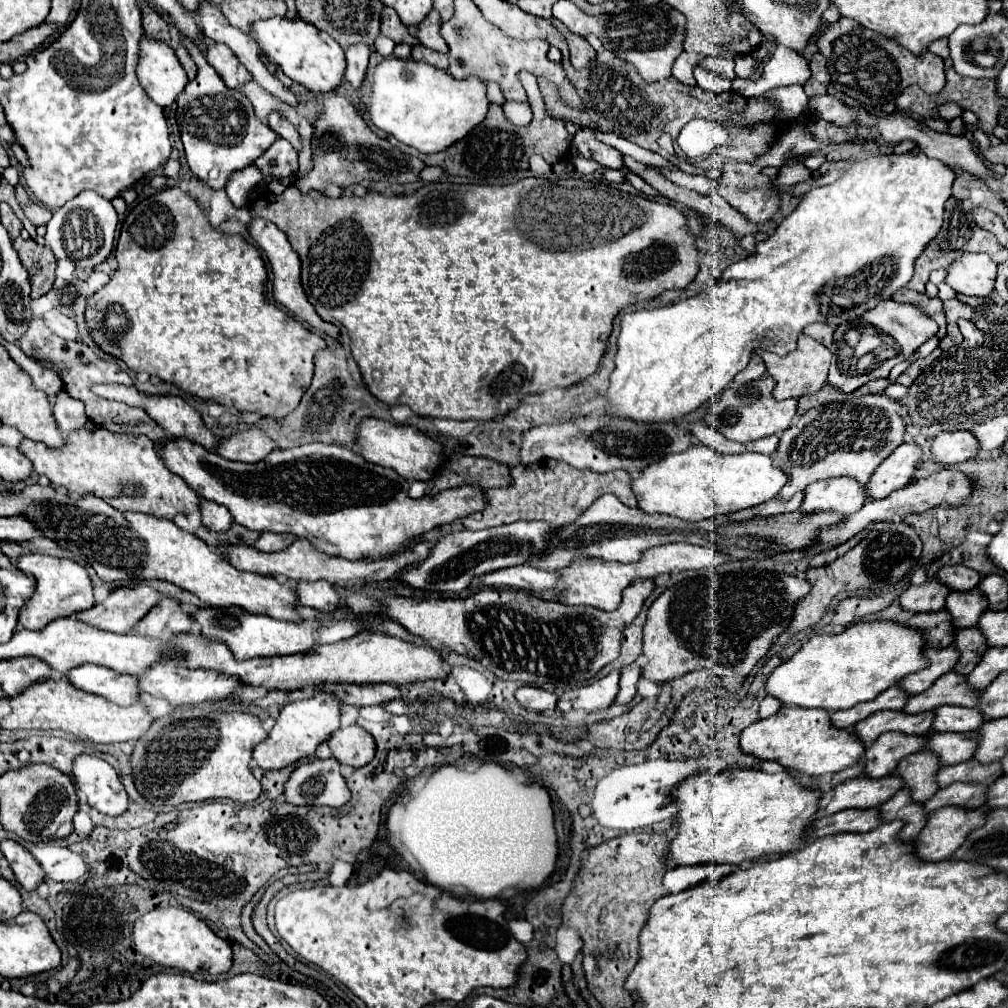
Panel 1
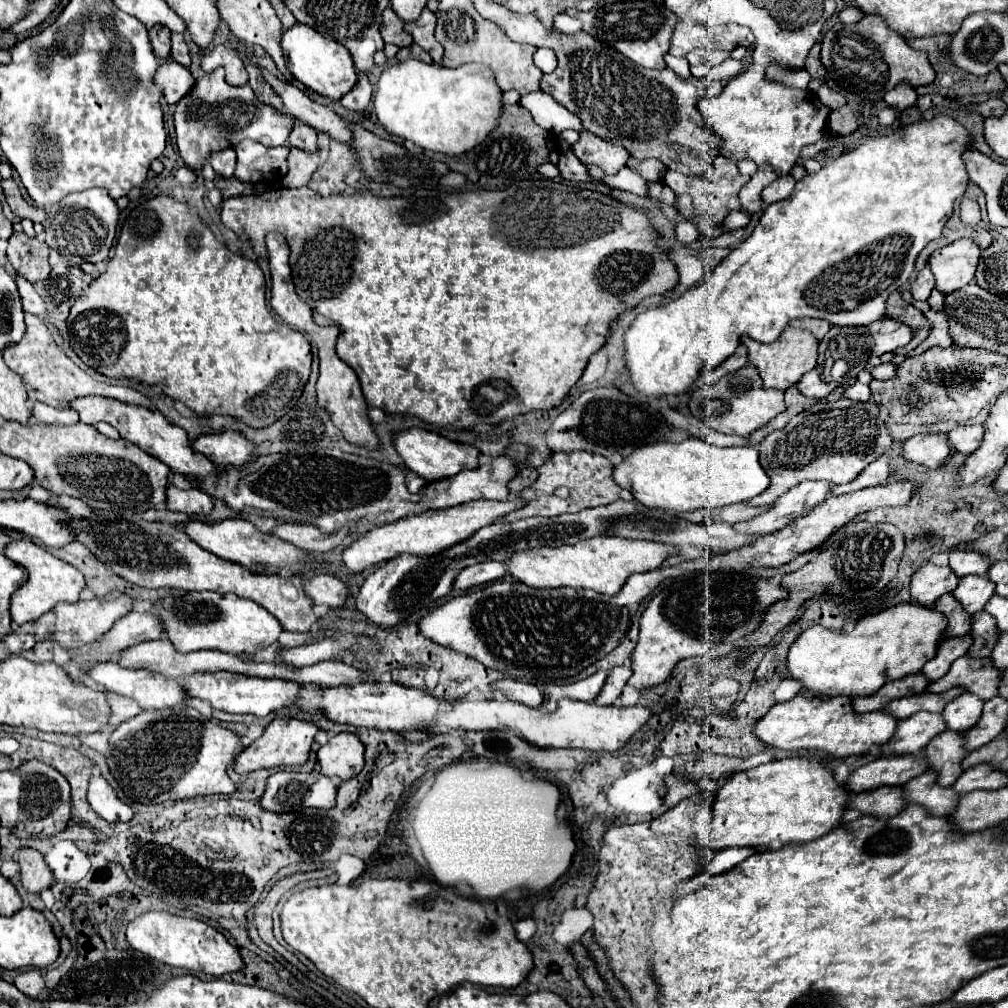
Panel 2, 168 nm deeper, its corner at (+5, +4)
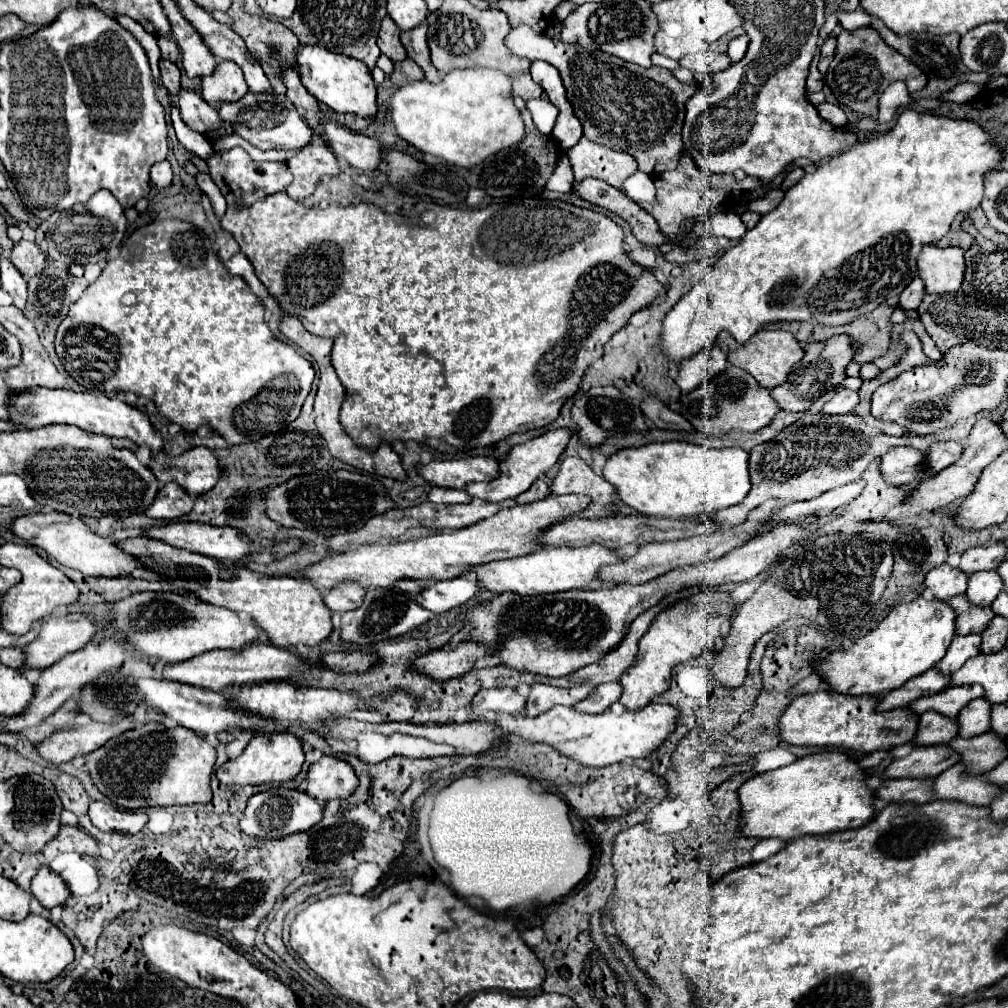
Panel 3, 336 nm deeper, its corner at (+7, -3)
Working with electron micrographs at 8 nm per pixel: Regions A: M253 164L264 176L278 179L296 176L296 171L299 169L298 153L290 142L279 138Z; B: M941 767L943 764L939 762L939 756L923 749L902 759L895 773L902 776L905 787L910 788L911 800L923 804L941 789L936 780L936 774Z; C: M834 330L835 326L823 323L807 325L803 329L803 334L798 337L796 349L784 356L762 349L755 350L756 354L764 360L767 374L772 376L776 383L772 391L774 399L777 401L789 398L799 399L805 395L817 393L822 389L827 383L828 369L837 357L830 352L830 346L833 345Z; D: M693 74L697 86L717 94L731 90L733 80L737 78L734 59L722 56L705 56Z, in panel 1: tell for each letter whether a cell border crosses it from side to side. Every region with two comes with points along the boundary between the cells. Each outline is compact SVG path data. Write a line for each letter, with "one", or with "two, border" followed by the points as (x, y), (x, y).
A: one
B: one
C: two, border (803, 334), (818, 340), (829, 348)
D: two, border (699, 65), (705, 70), (732, 80)

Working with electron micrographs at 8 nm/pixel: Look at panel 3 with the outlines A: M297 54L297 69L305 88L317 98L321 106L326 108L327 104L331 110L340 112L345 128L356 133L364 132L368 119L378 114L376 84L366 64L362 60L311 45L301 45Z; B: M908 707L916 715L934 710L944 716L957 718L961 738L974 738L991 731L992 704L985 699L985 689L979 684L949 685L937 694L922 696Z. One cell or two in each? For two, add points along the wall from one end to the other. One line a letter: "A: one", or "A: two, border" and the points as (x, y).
A: two, border (341, 116), (345, 113), (354, 113), (367, 119)
B: two, border (984, 697), (972, 699), (958, 712), (956, 717)

